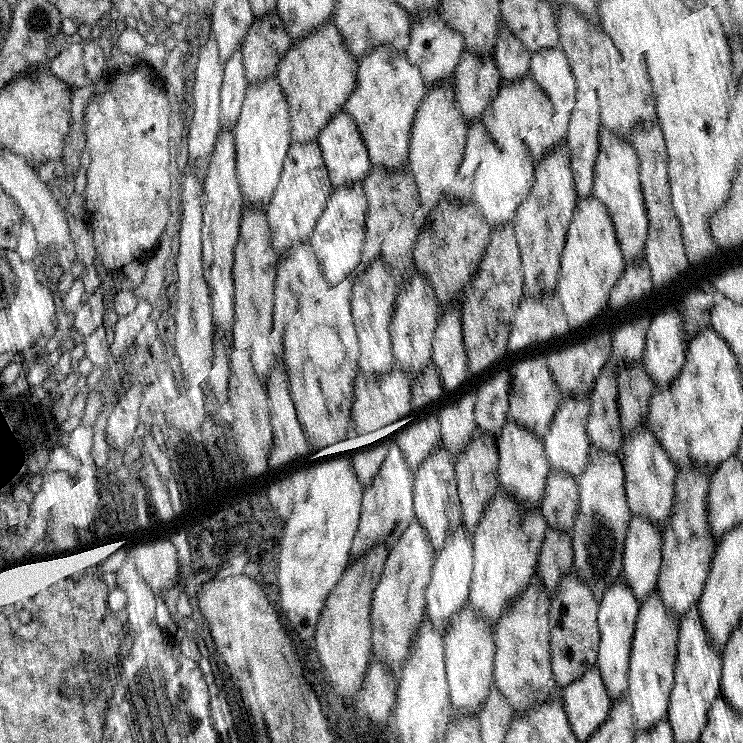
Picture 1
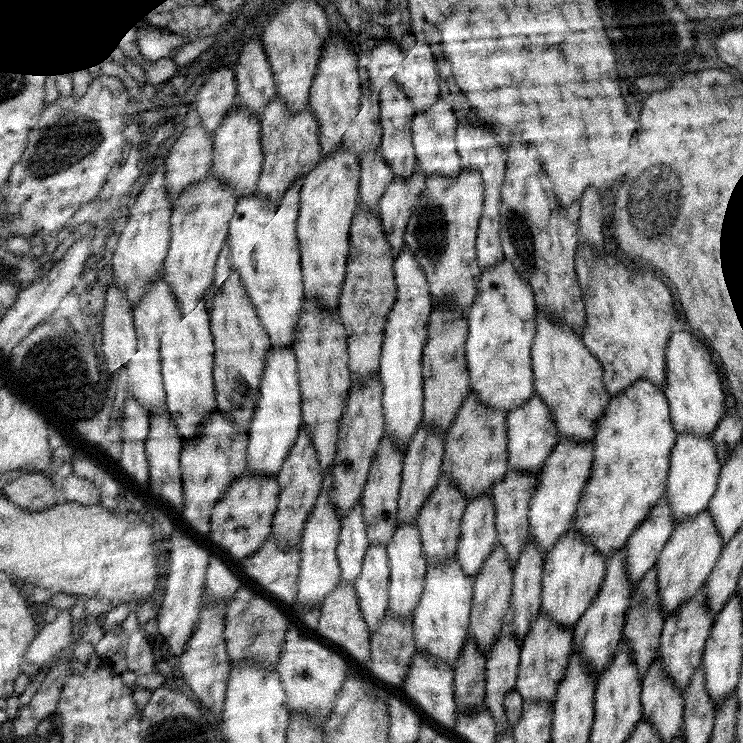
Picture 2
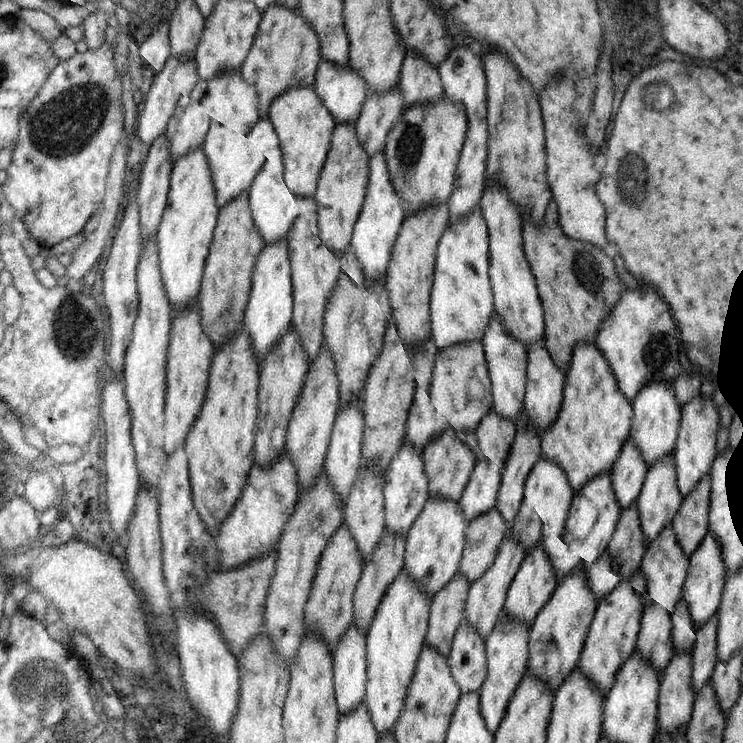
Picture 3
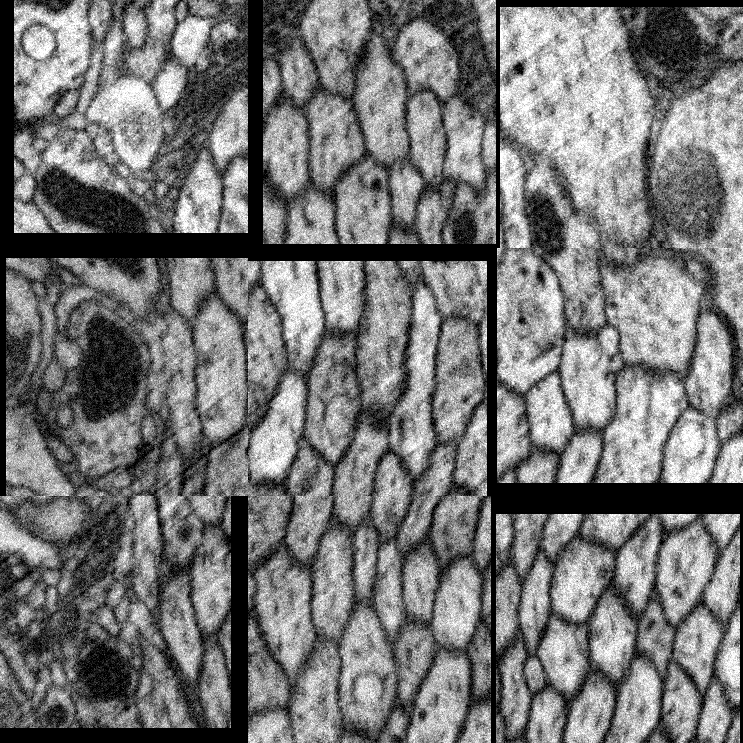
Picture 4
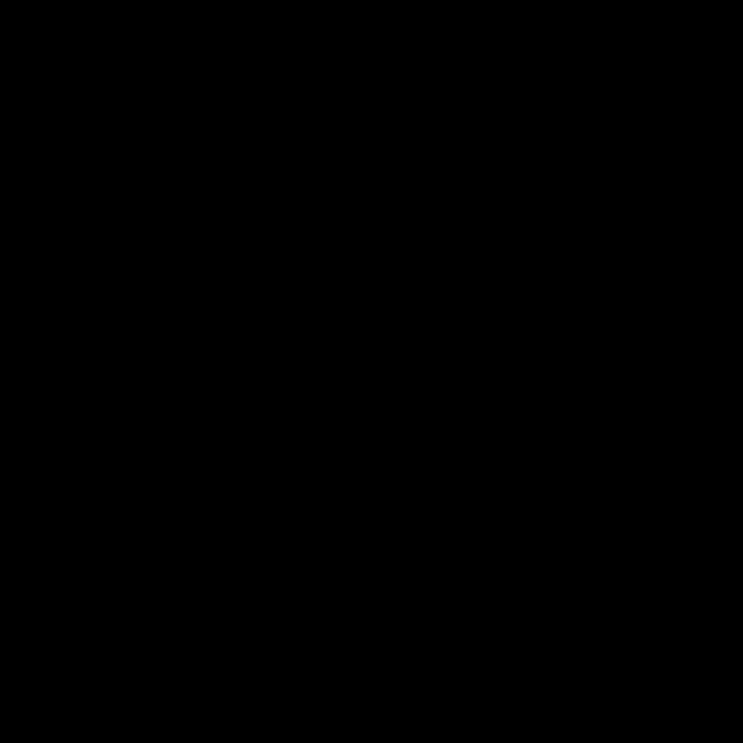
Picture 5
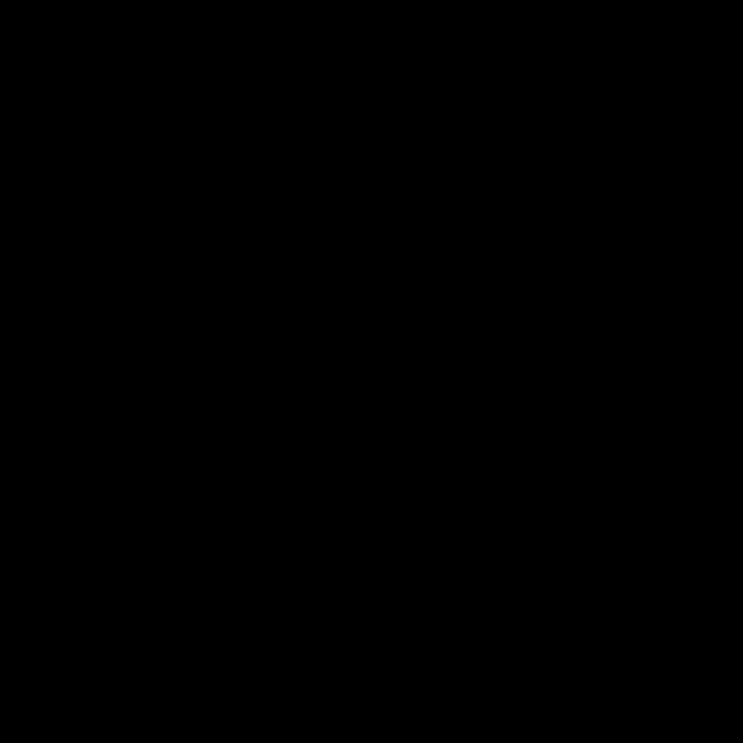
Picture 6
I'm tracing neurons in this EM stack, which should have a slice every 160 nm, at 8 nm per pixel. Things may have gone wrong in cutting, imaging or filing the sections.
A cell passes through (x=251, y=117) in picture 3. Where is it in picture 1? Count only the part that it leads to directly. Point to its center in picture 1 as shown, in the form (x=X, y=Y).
(x=318, y=77)

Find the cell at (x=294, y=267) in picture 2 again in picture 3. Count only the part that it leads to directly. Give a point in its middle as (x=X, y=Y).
(x=277, y=197)

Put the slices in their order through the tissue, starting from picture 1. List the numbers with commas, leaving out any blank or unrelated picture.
1, 3, 2, 4

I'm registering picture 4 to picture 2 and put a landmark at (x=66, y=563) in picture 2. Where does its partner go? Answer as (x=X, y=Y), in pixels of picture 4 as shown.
(x=63, y=535)

